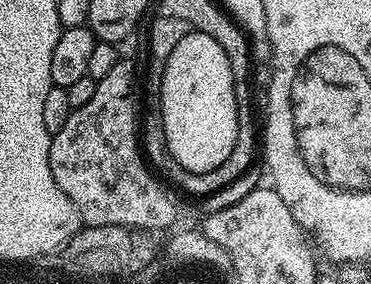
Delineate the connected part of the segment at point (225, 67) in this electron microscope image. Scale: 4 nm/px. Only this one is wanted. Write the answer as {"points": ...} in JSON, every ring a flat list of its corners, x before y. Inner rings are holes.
{"points":[[188,30,185,41,169,53,165,77,161,81,158,114,161,118,161,137,167,143,171,158,187,171,212,171,233,153,238,133,238,103,235,100,233,72,224,49,212,37,195,30]]}

